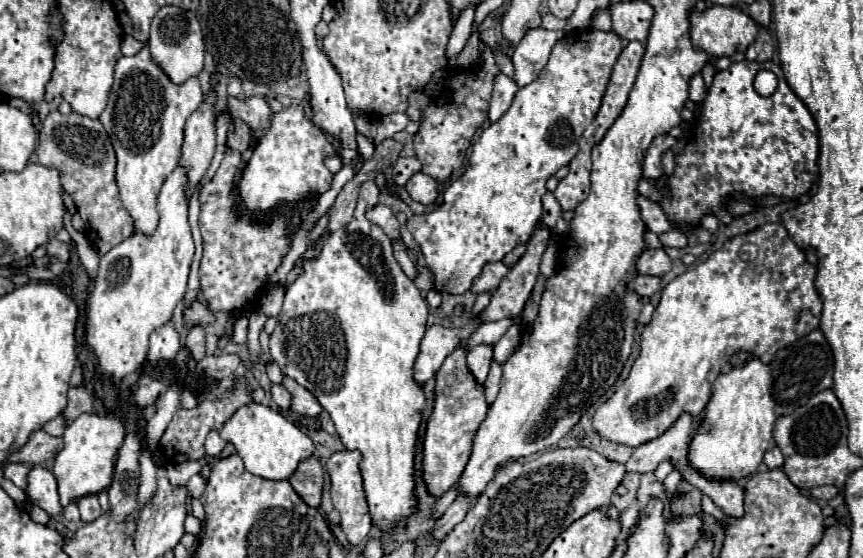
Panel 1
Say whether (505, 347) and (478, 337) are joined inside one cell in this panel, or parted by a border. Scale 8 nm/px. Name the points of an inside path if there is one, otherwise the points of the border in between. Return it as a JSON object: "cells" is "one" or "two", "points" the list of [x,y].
{"cells":"two","points":[[494,345],[518,319]]}

